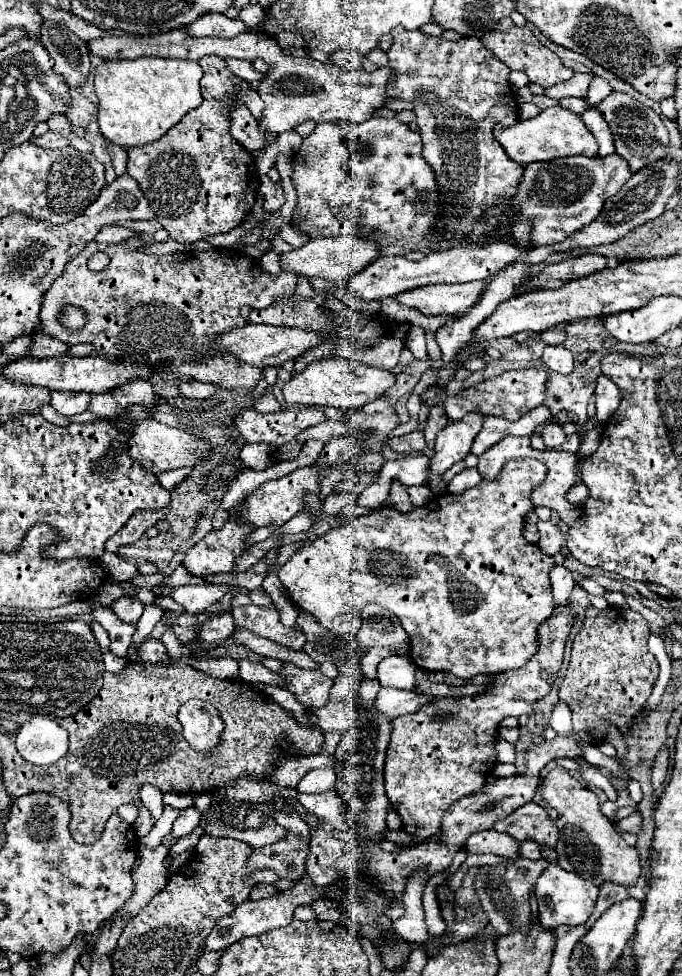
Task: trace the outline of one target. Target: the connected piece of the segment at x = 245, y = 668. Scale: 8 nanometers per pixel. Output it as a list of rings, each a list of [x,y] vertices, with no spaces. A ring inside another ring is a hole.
[[[241,660],[239,666],[241,666],[239,674],[247,682],[253,682],[253,684],[263,682],[263,684],[271,684],[271,686],[285,686],[285,678],[279,672],[273,672],[273,670],[265,668],[265,666],[257,666],[257,664],[249,662],[249,660]]]

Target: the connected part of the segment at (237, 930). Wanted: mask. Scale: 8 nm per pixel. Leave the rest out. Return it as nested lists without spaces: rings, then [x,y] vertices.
[[[303,876],[291,890],[285,890],[283,894],[279,896],[273,896],[273,898],[263,898],[263,900],[247,900],[243,904],[239,904],[231,914],[219,918],[215,930],[211,930],[211,934],[207,936],[207,942],[205,942],[205,950],[207,952],[221,952],[225,950],[227,946],[231,946],[233,942],[241,940],[241,938],[247,938],[247,936],[259,936],[267,930],[273,930],[273,928],[279,928],[279,926],[287,926],[291,920],[293,920],[293,910],[299,906],[299,904],[311,904],[313,900],[319,900],[321,894],[315,892],[315,890],[309,890],[313,882]]]

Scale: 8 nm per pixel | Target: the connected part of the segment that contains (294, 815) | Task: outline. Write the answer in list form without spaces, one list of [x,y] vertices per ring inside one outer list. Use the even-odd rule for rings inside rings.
[[[296,811],[277,812],[276,822],[287,828],[287,838],[261,850],[255,850],[247,862],[249,868],[271,868],[279,878],[299,880],[305,872],[309,854],[309,826]]]

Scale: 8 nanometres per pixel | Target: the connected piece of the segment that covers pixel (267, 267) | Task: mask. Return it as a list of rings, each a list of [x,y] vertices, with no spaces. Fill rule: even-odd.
[[[270,251],[269,253],[264,254],[259,259],[259,264],[264,271],[271,275],[278,275],[280,273],[280,262],[279,255],[274,251]]]

